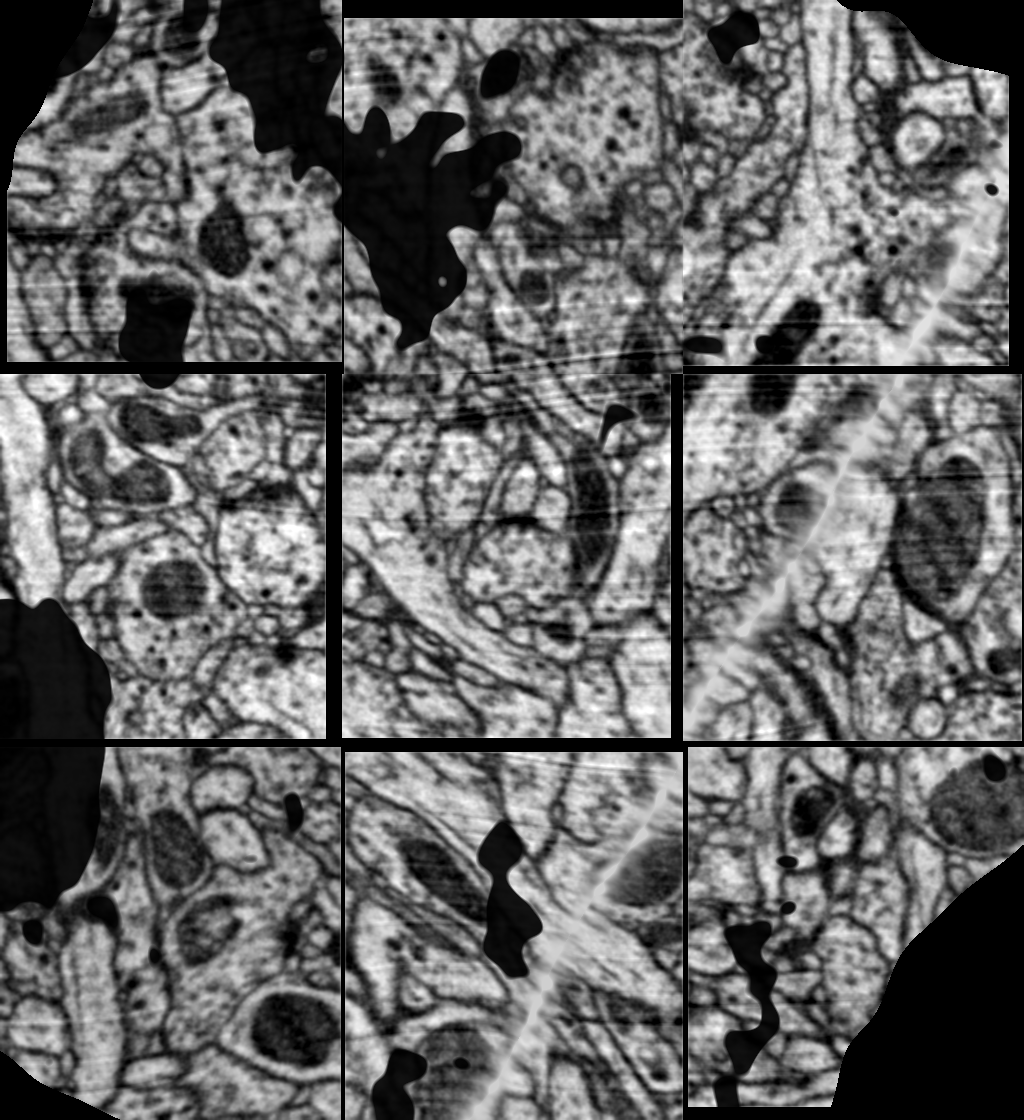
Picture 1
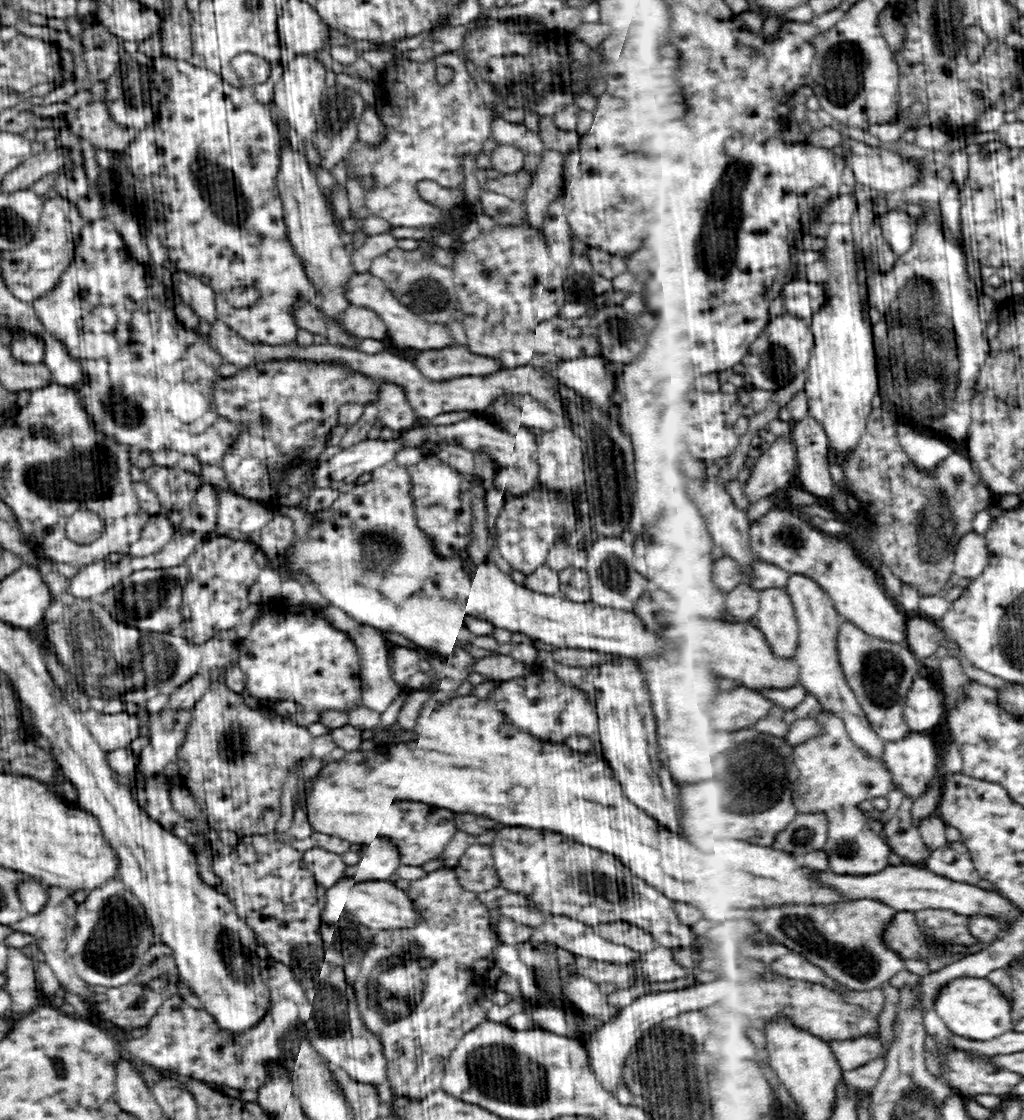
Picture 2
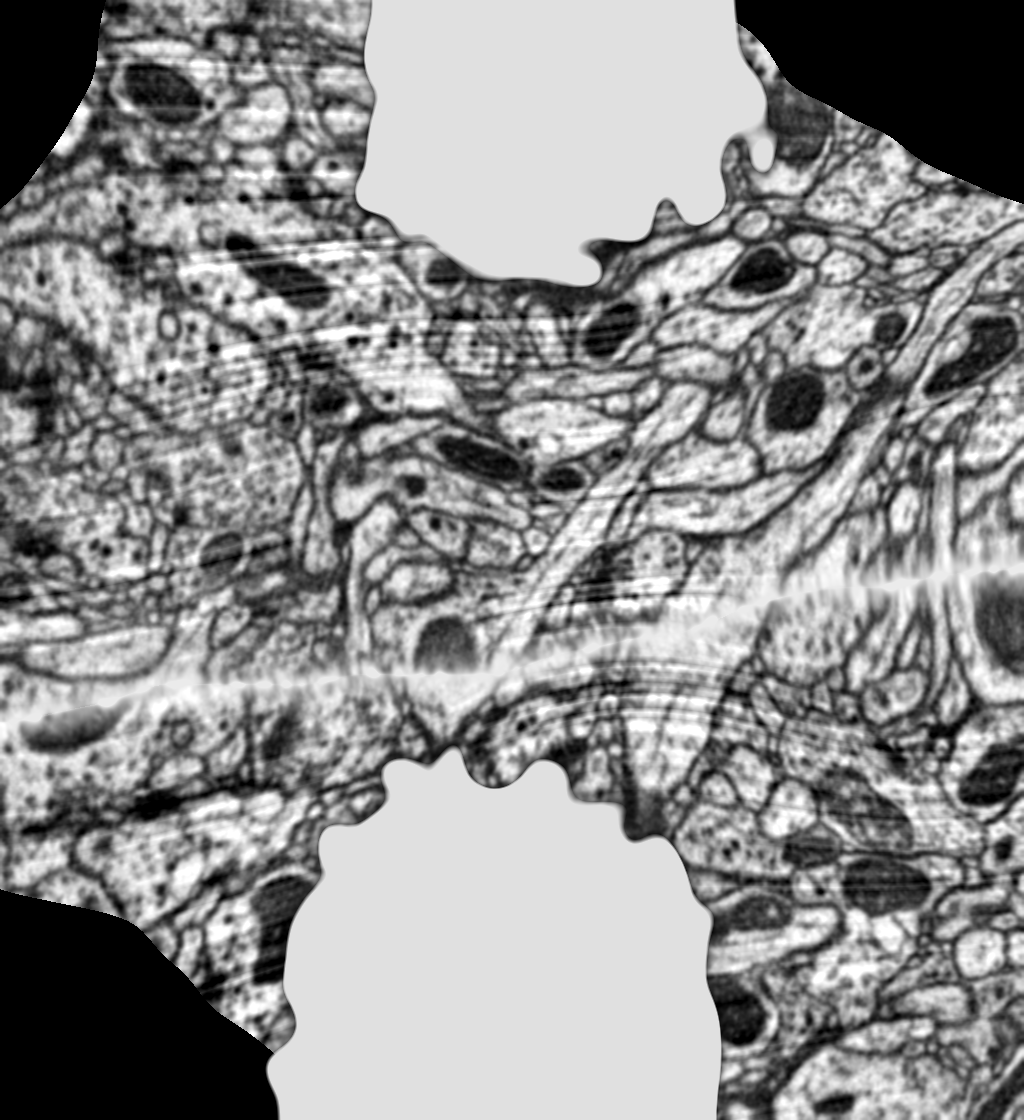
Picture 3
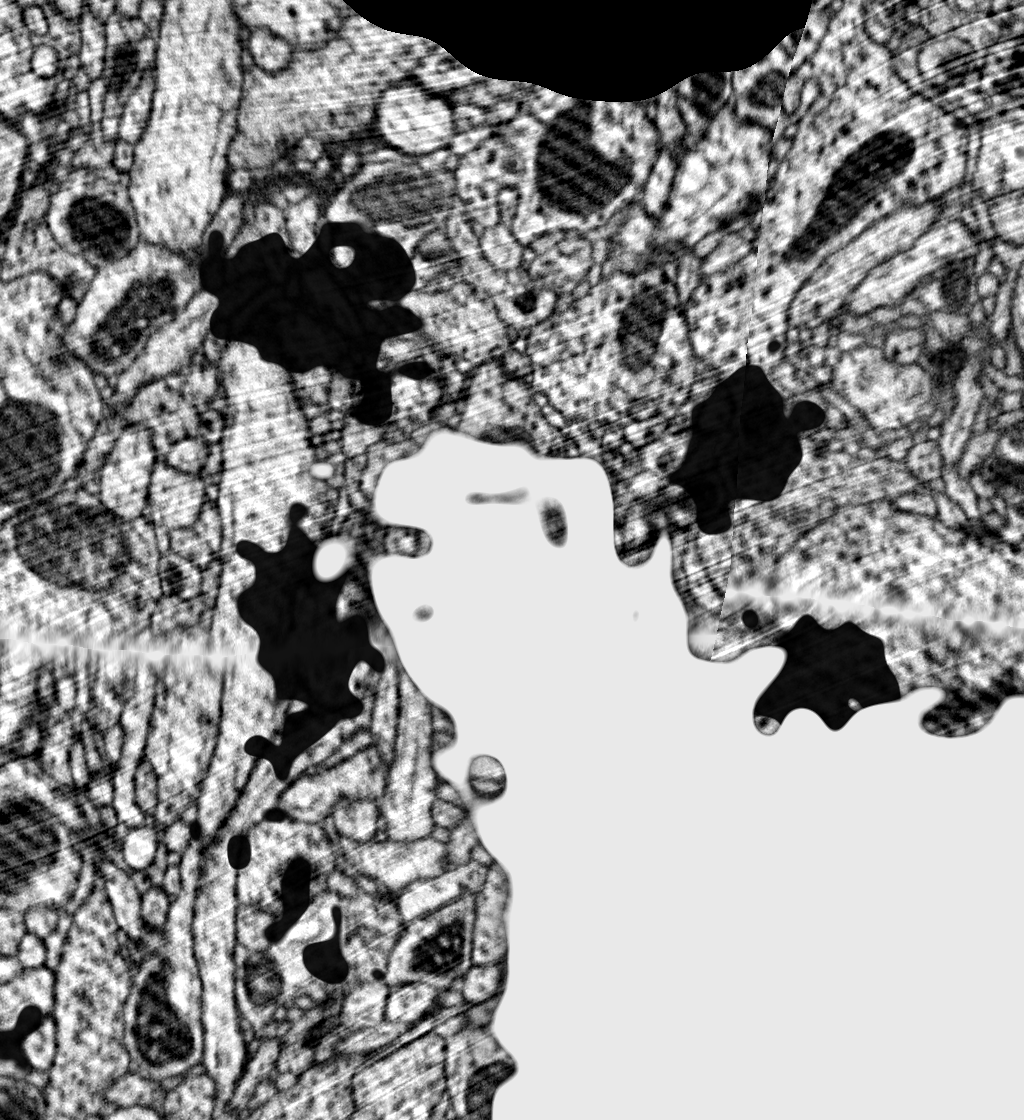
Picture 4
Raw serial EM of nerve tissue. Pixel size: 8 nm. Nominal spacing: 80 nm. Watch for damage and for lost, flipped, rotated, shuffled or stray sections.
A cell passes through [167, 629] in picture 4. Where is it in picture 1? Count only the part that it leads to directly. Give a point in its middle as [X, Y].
[321, 823]

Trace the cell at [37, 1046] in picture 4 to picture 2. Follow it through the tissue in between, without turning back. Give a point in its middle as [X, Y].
[853, 1053]

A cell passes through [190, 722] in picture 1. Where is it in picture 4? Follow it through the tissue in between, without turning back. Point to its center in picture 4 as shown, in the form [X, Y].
[190, 455]

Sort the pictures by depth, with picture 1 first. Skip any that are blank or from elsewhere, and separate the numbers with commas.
1, 2, 3, 4

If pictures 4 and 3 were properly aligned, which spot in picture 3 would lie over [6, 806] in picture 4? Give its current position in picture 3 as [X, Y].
[1023, 668]

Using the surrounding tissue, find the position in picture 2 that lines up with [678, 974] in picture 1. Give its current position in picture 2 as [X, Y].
[837, 867]

